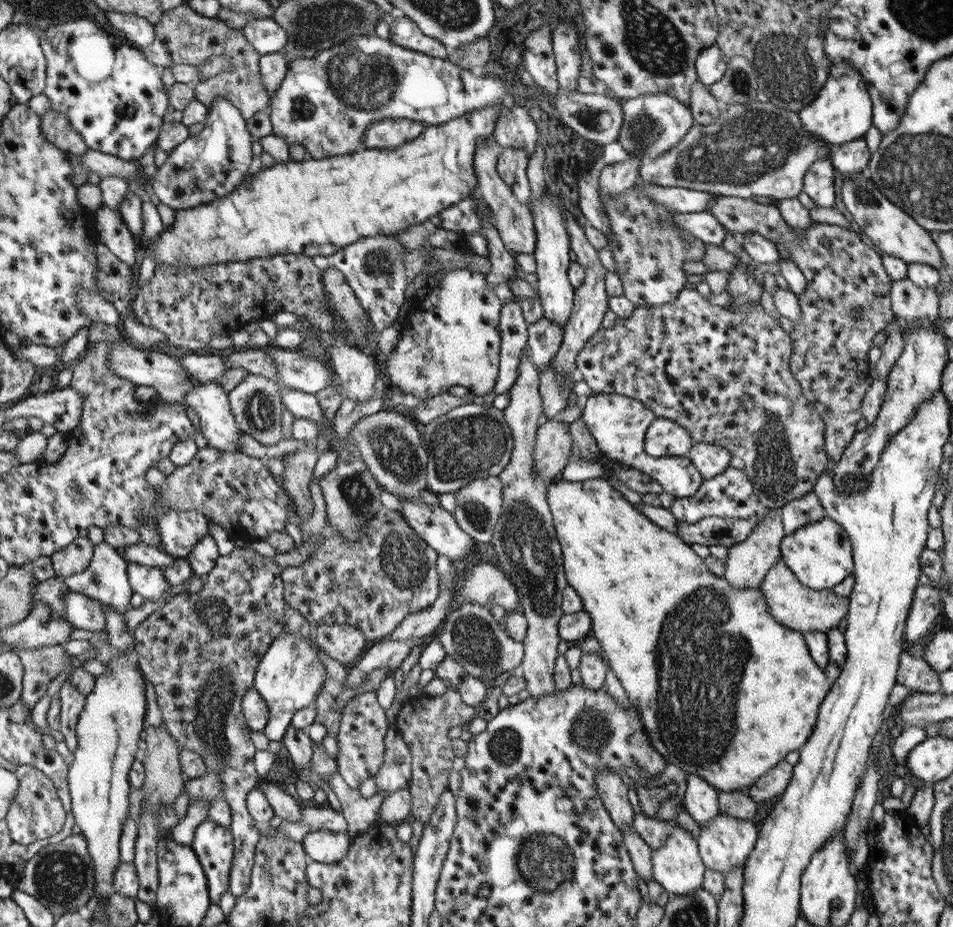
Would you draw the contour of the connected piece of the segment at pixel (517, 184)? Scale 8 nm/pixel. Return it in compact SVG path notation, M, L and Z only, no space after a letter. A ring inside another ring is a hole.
M503 148L498 156L497 172L520 204L529 206L531 202L531 187L527 177L526 151L515 148Z

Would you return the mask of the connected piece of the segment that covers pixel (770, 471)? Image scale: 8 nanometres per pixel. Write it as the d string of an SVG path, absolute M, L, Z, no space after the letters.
M682 290L678 298L668 304L652 306L652 308L636 307L628 318L619 318L614 326L604 327L594 333L586 342L576 359L577 373L581 375L594 393L622 394L643 402L657 417L667 418L683 426L690 434L694 443L712 443L723 446L732 456L738 456L744 461L743 470L752 481L755 495L758 497L761 508L781 509L786 503L794 501L807 492L813 490L818 477L826 469L830 461L825 451L824 431L825 422L802 394L800 383L792 374L790 359L793 353L793 344L790 333L782 329L777 320L770 317L760 302L750 303L744 307L729 308L712 305L695 290Z

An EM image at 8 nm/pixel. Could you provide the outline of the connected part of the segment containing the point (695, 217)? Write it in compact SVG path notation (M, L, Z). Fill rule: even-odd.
M705 210L702 212L674 213L674 225L692 235L702 243L722 246L726 238L726 228L718 223L714 214Z

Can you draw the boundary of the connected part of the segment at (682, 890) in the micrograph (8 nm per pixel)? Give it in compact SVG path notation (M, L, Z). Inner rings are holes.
M671 824L671 831L665 838L663 845L653 851L653 879L661 884L669 894L690 894L703 888L705 864L699 853L699 846L695 836L684 830L678 824Z

